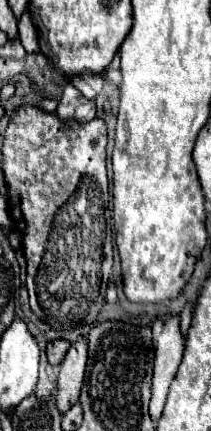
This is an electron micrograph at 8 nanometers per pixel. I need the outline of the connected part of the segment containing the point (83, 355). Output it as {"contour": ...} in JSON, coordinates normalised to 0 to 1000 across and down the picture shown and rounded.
{"contour":[[[374,784],[318,817],[299,845],[280,849],[261,937],[289,961],[318,961],[318,951],[374,933],[374,905],[403,877],[403,840],[412,840],[412,794],[403,784]]]}

